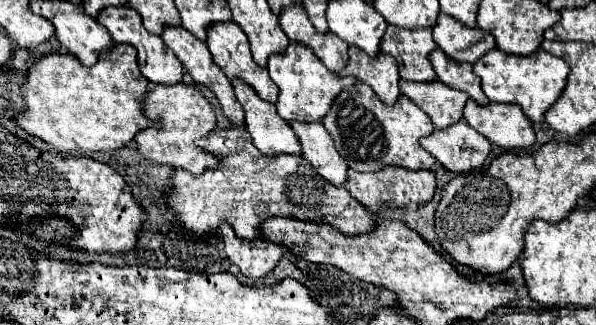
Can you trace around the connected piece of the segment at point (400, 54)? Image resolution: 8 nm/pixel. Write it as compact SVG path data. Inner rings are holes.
M388 26L380 42L380 50L394 56L394 60L398 62L400 78L414 82L436 80L434 68L428 60L428 54L434 48L436 42L432 38L432 28L404 30Z

